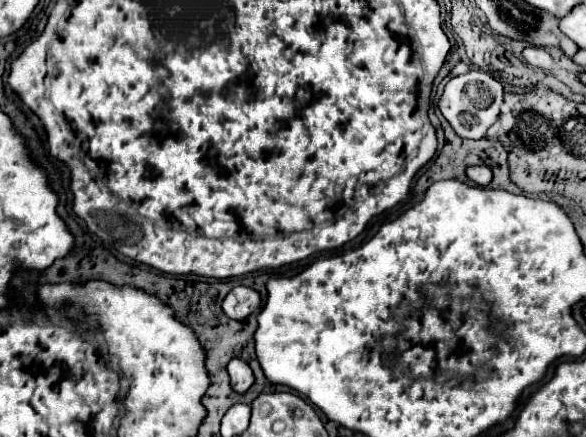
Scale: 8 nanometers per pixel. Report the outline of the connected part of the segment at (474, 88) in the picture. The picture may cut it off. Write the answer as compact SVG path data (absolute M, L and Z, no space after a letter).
M471 69L465 75L457 75L447 81L445 91L439 99L439 111L449 121L459 137L467 139L481 139L499 115L499 107L503 103L503 85L493 79L489 73L481 69Z

